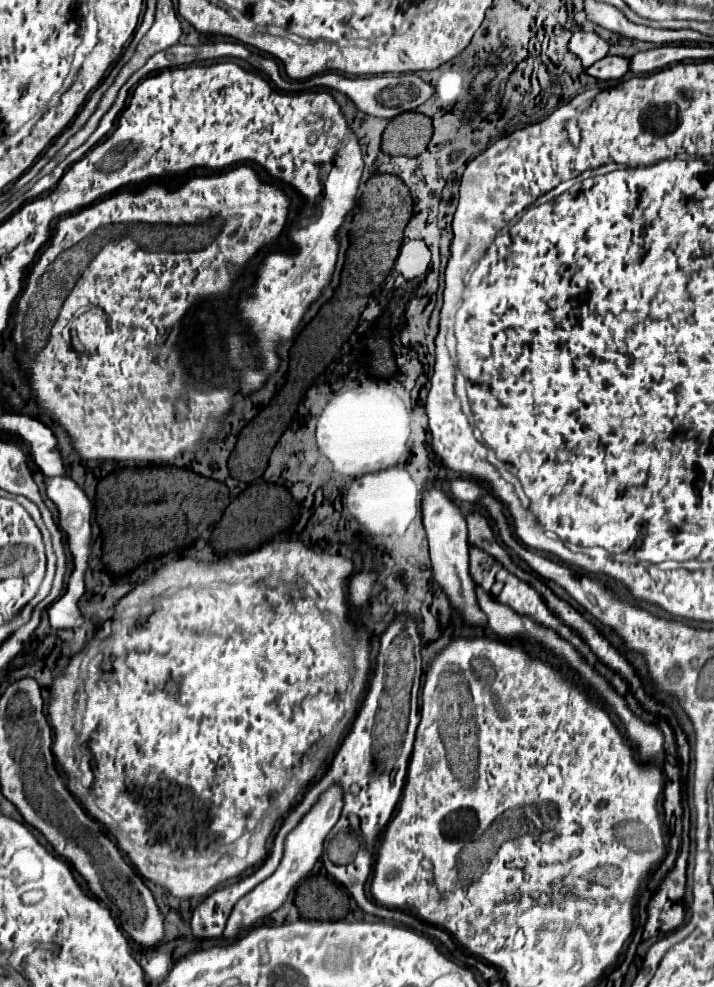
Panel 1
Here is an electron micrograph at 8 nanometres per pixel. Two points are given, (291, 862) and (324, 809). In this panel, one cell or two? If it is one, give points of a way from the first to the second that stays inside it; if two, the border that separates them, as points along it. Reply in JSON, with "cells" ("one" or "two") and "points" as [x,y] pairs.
{"cells":"one","points":[[306,834]]}

